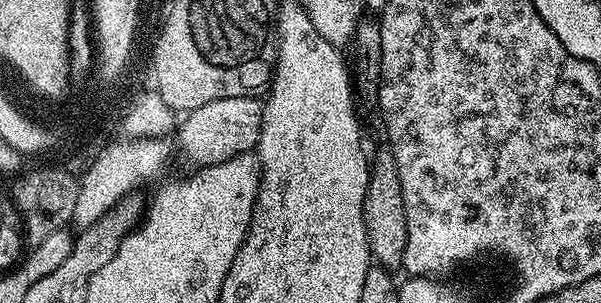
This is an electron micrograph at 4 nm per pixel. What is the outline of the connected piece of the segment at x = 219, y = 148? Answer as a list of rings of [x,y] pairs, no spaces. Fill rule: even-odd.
[[[255,96],[226,98],[201,104],[178,123],[179,150],[192,162],[192,167],[206,168],[221,164],[227,158],[252,153],[259,144],[259,125],[263,122],[263,102]]]

